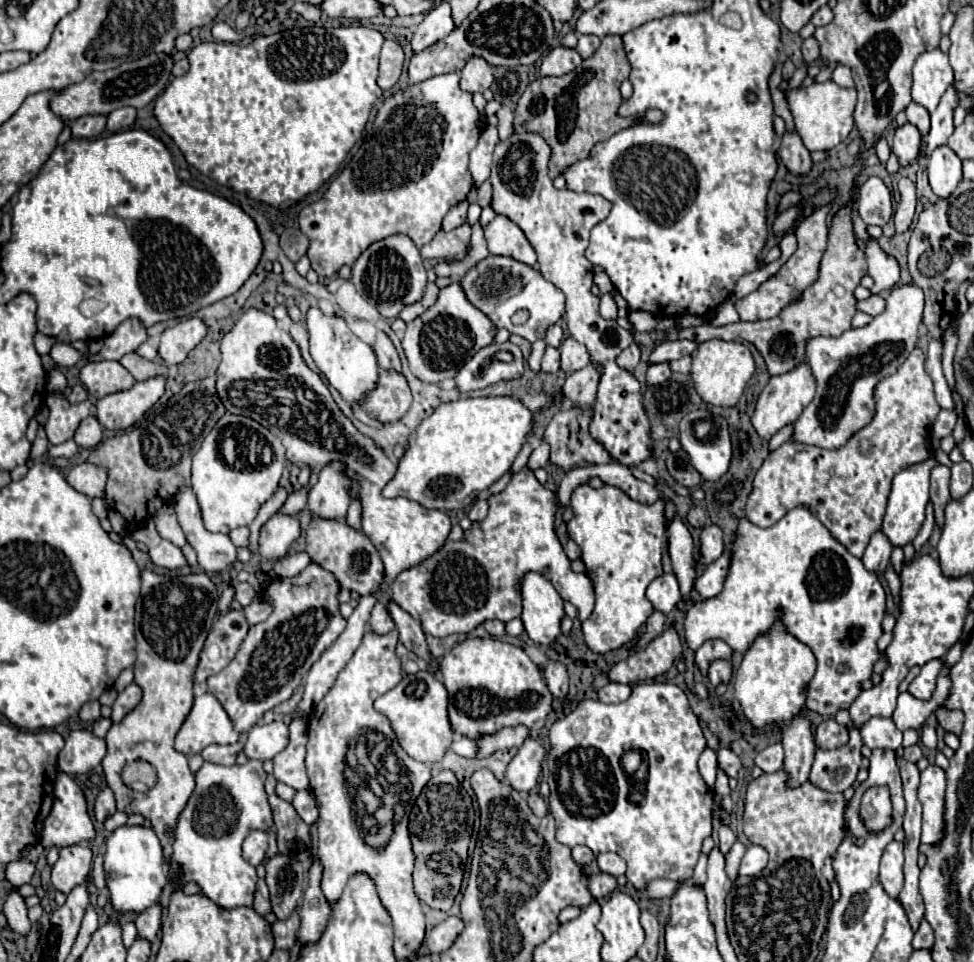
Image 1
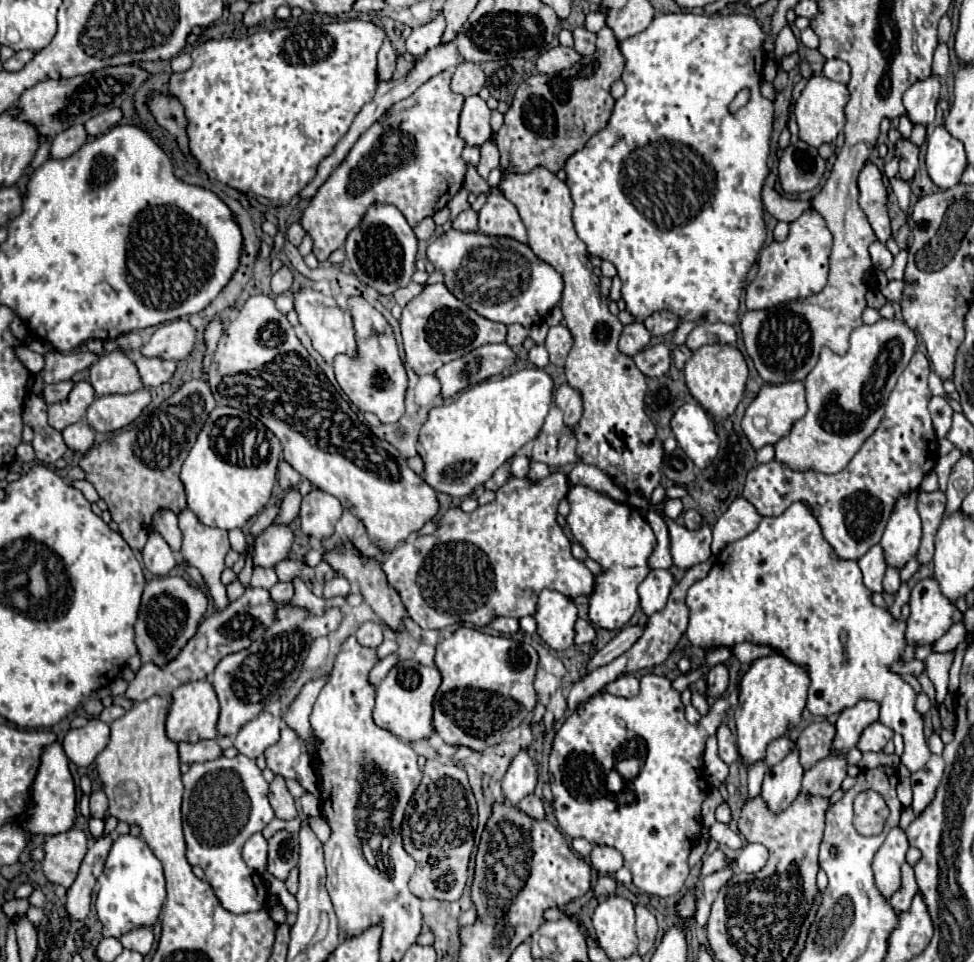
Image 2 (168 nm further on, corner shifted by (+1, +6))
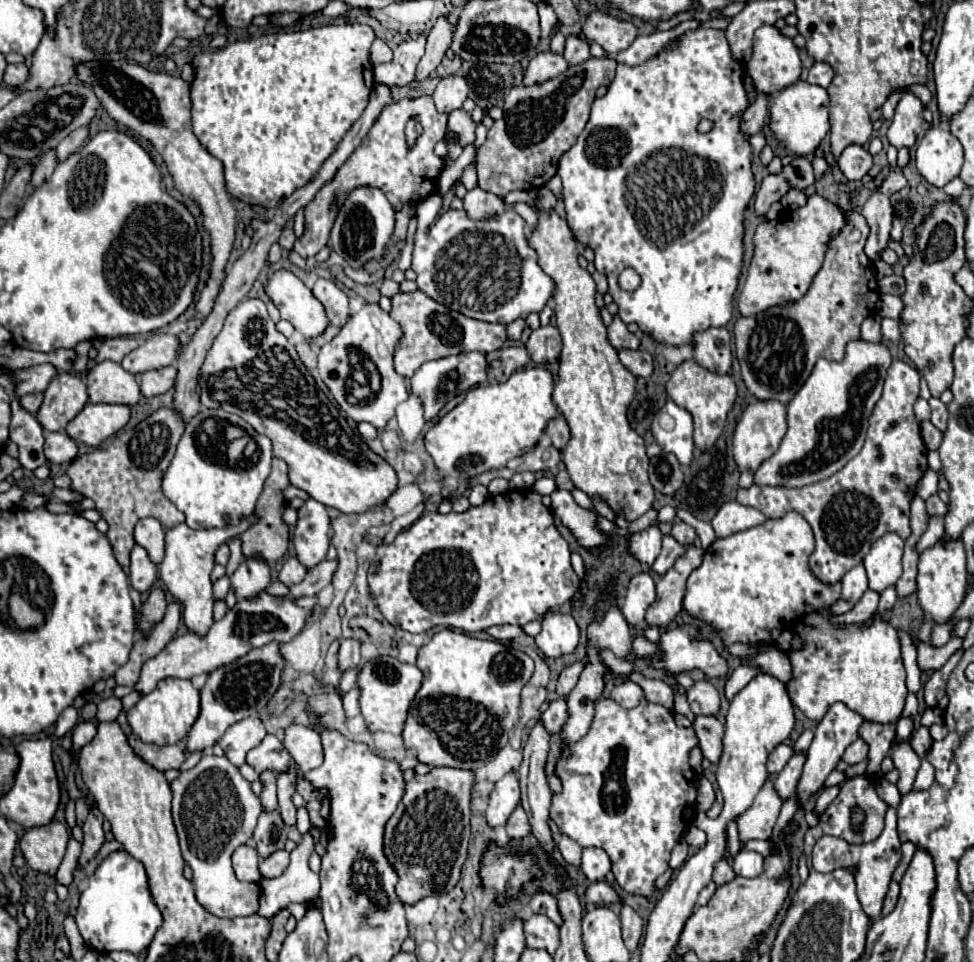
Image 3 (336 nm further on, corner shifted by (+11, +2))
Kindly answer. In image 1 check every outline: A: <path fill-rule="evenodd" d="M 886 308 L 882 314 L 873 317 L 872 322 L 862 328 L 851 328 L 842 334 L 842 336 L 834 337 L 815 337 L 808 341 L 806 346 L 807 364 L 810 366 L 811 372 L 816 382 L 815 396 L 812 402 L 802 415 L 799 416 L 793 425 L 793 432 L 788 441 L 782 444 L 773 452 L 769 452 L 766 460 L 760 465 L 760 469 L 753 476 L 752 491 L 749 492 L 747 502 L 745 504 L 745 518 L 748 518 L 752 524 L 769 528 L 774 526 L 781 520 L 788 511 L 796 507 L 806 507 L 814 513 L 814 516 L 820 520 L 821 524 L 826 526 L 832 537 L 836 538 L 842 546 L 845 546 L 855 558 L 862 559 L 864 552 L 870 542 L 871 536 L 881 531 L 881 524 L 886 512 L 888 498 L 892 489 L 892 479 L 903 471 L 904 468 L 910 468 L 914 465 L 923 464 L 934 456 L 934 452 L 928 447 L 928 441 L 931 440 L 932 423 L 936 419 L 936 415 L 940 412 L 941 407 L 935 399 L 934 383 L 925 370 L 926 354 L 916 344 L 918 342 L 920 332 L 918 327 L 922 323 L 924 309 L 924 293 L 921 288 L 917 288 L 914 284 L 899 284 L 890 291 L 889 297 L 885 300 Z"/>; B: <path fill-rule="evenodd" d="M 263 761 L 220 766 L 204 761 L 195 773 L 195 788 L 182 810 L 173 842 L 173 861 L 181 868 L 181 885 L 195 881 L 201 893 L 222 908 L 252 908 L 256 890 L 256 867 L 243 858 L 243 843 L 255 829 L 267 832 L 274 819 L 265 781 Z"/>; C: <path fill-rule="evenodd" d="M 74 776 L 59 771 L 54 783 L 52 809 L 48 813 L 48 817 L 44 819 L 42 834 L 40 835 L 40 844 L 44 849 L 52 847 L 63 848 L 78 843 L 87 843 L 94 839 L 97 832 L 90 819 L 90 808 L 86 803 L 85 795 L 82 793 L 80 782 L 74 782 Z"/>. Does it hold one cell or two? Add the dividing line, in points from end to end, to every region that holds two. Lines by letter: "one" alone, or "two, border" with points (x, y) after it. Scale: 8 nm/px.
A: two, border (916, 344), (897, 370), (875, 386), (871, 421), (843, 446), (825, 449), (788, 441)
B: one
C: one

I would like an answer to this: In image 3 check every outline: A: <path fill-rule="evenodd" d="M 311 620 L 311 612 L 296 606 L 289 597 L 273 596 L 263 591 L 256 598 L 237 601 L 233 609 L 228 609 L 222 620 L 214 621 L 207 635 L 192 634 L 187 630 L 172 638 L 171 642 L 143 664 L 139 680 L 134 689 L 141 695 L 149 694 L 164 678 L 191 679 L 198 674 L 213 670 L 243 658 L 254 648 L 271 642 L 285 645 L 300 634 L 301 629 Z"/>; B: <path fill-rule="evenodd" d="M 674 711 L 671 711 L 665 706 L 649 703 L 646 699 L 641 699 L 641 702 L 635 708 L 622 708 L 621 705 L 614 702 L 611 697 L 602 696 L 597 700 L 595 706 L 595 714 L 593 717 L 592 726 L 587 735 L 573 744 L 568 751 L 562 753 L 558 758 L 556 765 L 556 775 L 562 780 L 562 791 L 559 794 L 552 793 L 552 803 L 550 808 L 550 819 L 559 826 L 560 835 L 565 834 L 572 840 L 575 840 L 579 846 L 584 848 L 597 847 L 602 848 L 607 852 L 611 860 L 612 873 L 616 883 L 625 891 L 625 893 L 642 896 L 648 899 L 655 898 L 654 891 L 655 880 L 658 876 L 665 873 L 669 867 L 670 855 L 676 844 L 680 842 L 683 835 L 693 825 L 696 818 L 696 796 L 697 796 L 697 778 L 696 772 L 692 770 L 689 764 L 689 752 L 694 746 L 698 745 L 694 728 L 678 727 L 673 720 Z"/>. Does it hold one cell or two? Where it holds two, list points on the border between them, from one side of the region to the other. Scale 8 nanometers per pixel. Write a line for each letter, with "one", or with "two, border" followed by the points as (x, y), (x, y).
A: one
B: one

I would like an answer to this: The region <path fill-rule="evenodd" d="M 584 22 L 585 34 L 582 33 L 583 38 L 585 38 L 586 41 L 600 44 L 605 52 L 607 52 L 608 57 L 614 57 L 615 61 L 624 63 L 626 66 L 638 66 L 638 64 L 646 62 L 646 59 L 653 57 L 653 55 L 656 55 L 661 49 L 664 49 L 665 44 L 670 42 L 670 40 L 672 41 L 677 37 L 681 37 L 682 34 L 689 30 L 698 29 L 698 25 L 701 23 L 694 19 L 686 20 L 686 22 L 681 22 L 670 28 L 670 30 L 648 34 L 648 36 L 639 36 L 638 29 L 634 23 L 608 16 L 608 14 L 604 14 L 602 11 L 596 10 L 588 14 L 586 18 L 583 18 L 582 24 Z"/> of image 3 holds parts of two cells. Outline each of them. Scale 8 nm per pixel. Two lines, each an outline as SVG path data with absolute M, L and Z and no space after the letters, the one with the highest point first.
M596 10L588 14L586 18L583 18L582 24L584 22L583 38L600 44L608 57L614 57L621 50L629 48L631 43L638 38L638 29L634 23L608 16L602 11Z
M694 19L686 20L686 22L681 22L670 28L670 30L665 30L653 34L648 34L648 36L639 36L635 39L631 46L625 50L618 52L614 56L614 60L618 63L624 63L626 66L638 66L642 62L646 62L646 59L653 57L661 49L665 48L665 44L672 41L677 37L681 37L682 34L689 30L698 29L698 25L701 22Z

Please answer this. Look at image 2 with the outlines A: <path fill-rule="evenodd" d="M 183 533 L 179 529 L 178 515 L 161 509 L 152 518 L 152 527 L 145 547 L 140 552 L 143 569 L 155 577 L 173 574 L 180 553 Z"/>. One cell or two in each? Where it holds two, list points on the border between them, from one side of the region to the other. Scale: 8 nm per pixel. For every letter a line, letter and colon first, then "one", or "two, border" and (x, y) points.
A: two, border (151, 530), (154, 529), (177, 554)

